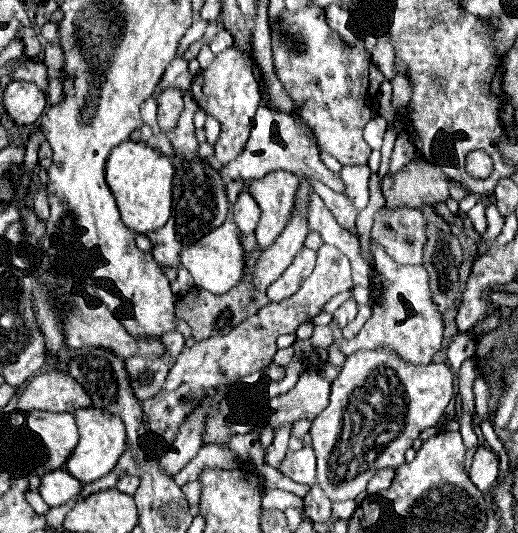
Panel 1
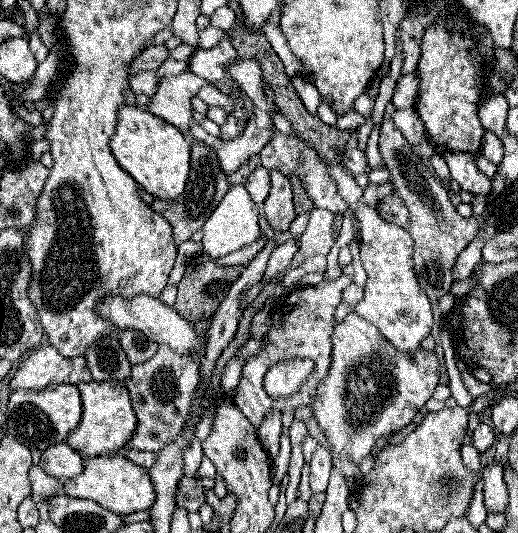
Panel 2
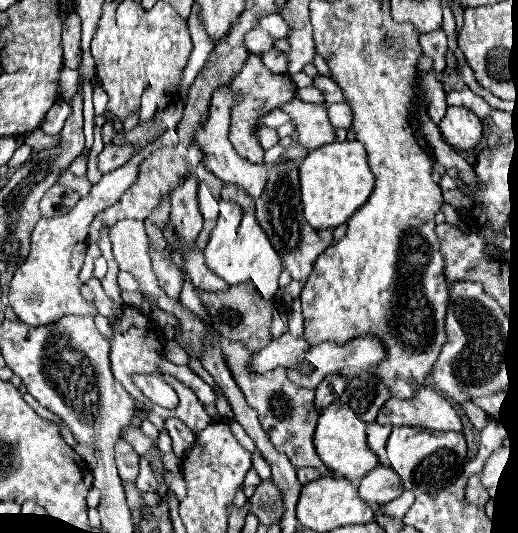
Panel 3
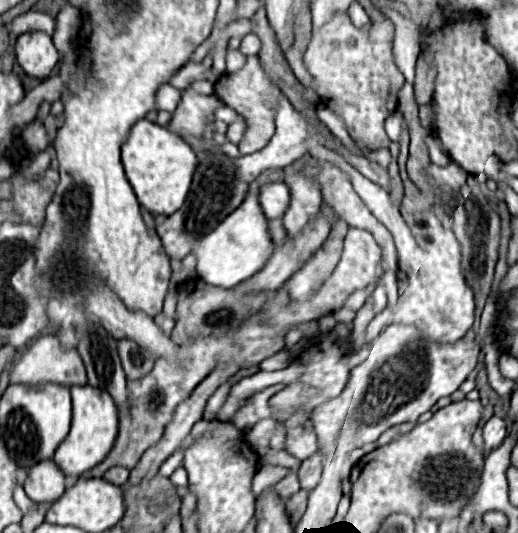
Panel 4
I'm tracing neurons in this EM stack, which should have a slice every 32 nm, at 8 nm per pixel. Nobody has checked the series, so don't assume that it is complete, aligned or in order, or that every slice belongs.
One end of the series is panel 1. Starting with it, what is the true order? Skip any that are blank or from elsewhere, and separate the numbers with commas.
1, 4, 3, 2

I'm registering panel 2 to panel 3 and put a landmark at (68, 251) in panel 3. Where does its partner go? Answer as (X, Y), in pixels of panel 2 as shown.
(376, 256)

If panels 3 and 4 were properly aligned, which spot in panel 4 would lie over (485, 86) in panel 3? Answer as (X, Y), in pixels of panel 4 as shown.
(14, 4)

